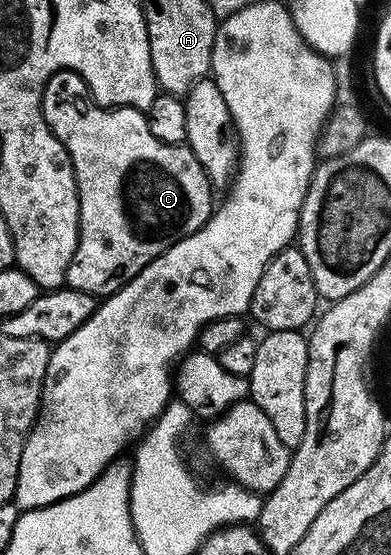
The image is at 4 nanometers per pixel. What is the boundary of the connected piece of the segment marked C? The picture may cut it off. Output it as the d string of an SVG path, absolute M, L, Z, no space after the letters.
M53 72L51 78L45 84L41 95L41 113L47 122L47 126L63 142L63 146L69 155L69 161L73 167L73 177L77 183L77 196L79 197L79 214L81 215L81 229L77 235L77 249L67 266L65 284L75 290L83 290L87 294L104 298L112 296L121 289L128 280L135 278L155 258L159 258L172 244L187 238L195 230L202 228L213 214L215 199L213 200L214 185L209 183L209 175L203 170L199 158L189 149L188 144L168 144L159 142L159 138L151 135L147 130L147 118L144 111L139 108L106 108L94 102L89 94L89 86L77 72Z

